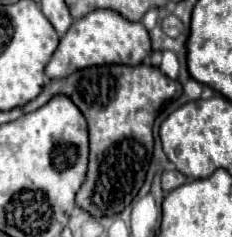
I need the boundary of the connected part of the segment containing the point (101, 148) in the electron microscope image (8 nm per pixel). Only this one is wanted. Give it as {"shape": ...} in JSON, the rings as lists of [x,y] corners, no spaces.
{"shape":[[[105,64],[77,70],[61,80],[49,80],[43,94],[25,106],[31,112],[55,94],[67,94],[89,122],[89,170],[87,180],[77,192],[77,206],[85,208],[93,216],[119,214],[137,196],[149,160],[153,154],[153,122],[165,100],[181,96],[181,84],[167,78],[157,66],[151,64]]]}

